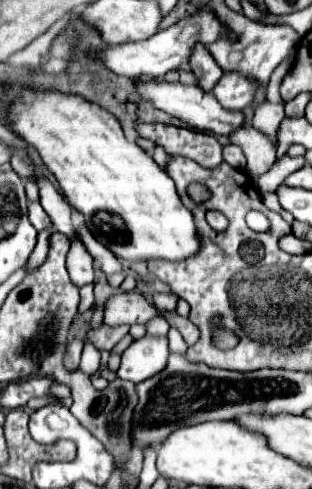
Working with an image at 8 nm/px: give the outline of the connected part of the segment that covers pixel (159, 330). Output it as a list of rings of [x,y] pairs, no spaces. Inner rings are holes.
[[[163,316],[155,318],[155,322],[147,324],[147,334],[149,336],[167,336],[167,332],[169,332],[169,324]]]

